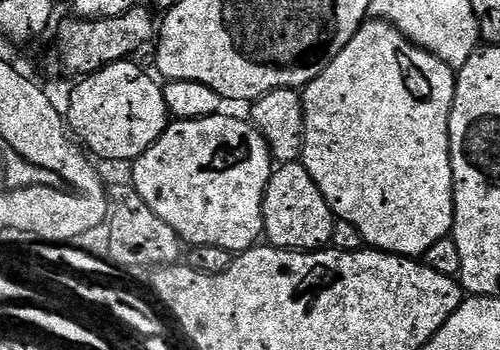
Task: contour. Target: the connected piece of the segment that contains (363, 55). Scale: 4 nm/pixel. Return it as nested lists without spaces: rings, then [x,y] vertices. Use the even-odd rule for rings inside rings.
[[[367,21],[361,29],[340,49],[340,53],[301,92],[304,105],[304,137],[302,138],[301,162],[312,173],[312,181],[324,193],[324,201],[333,209],[337,218],[348,221],[360,229],[363,240],[371,248],[389,251],[391,255],[422,257],[426,251],[436,245],[436,241],[447,238],[454,230],[454,178],[452,177],[452,161],[450,160],[450,114],[454,104],[454,85],[456,82],[455,68],[449,67],[440,57],[417,47],[404,37],[391,23]]]

